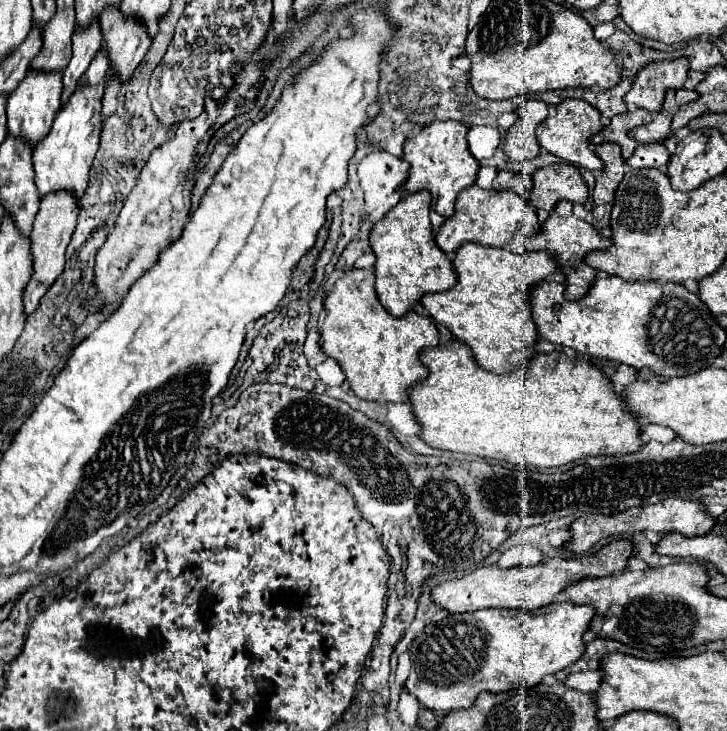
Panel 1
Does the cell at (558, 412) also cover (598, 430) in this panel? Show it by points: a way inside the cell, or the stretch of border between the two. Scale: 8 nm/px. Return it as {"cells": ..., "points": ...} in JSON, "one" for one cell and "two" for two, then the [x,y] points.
{"cells":"one","points":[[574,431]]}

